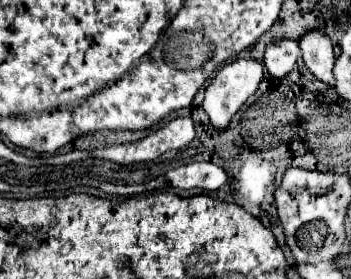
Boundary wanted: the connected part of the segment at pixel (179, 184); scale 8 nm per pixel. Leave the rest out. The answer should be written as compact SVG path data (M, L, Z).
M193 162L181 168L175 168L169 174L169 182L175 188L203 188L203 190L219 190L227 182L227 174L223 168L211 162Z

